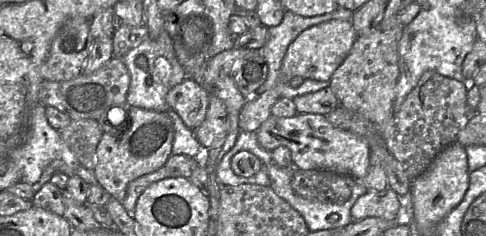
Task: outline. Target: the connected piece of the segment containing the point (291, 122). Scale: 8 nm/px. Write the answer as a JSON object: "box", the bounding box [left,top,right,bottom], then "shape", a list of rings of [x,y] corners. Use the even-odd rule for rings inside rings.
{"box":[257,113,369,179],"shape":[[[297,113],[293,117],[270,116],[257,130],[257,140],[268,151],[284,146],[291,151],[292,165],[302,170],[327,170],[361,179],[369,167],[369,145],[349,130],[333,126],[325,115]]]}

